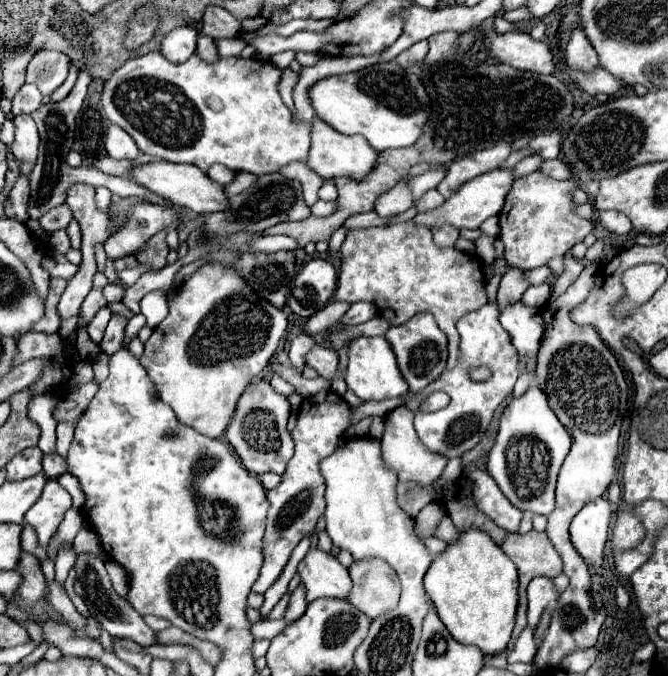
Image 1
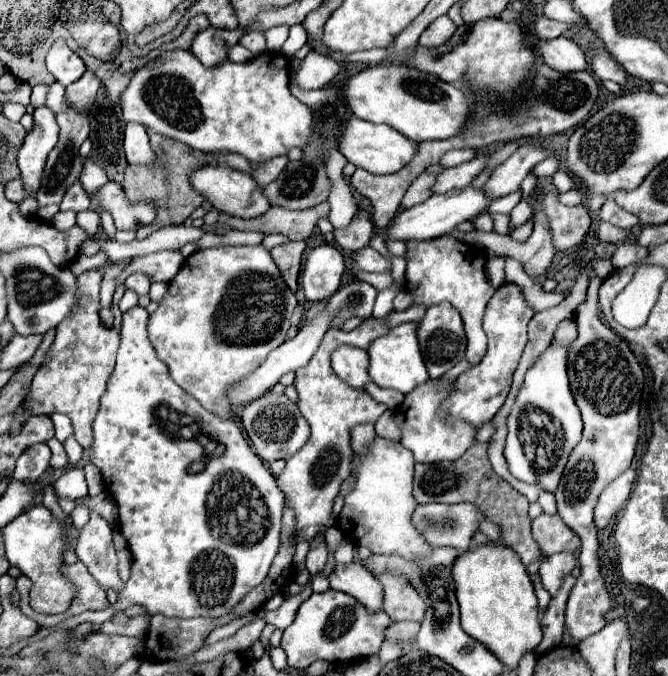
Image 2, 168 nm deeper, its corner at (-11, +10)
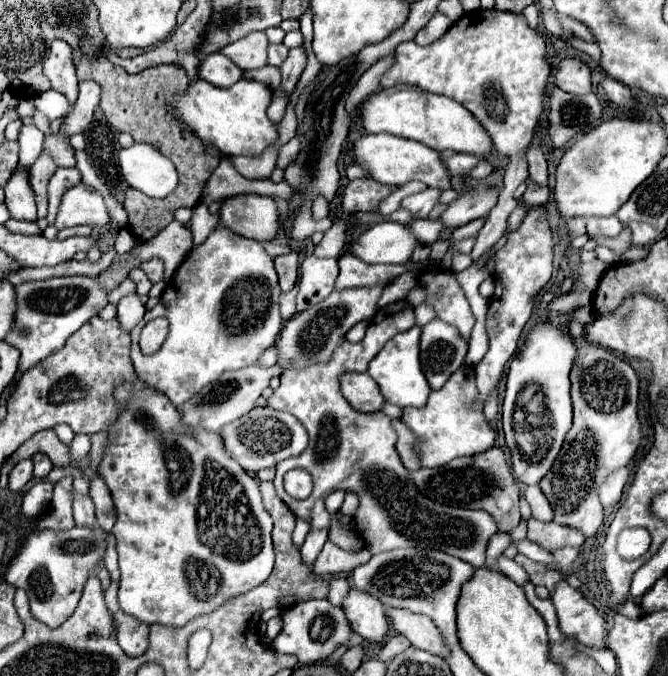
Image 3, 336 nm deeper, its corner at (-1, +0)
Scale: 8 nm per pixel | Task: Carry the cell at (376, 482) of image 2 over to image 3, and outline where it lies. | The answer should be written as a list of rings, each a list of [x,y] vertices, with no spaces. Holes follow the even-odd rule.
[[[348,492],[348,494],[346,494],[346,498],[344,498],[344,504],[342,504],[340,512],[342,512],[342,514],[346,514],[346,516],[354,516],[356,508],[358,508],[358,496],[356,496],[354,492]]]

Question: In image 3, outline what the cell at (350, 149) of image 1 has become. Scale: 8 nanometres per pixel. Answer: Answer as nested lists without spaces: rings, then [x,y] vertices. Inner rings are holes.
[[[366,134],[354,142],[354,160],[362,162],[362,166],[370,170],[370,176],[380,184],[402,186],[410,180],[420,180],[428,188],[440,188],[440,190],[450,188],[448,168],[440,158],[440,152],[428,148],[422,142],[414,142],[414,140],[392,136],[392,134]]]

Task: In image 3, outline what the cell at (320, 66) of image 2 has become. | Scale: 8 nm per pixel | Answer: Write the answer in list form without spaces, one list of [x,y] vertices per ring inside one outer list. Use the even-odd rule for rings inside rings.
[[[276,94],[274,100],[272,100],[272,104],[270,104],[270,108],[268,108],[268,118],[274,124],[278,124],[282,120],[284,112],[286,112],[286,96],[284,94]]]

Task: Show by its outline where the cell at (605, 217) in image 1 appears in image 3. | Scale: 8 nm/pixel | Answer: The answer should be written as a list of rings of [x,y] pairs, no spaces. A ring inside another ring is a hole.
[[[606,216],[606,218],[588,218],[588,236],[598,238],[598,236],[618,236],[622,230],[622,224],[616,216]]]

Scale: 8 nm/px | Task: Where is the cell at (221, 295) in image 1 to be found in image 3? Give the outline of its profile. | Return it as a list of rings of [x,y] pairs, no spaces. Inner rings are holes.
[[[216,226],[198,248],[190,250],[160,302],[134,326],[130,358],[138,378],[180,406],[190,394],[198,394],[202,386],[218,380],[224,372],[256,364],[260,354],[274,346],[282,330],[278,296],[274,260],[264,246],[234,234],[226,226]],[[158,316],[170,320],[170,332],[162,348],[146,356],[140,352],[138,336],[144,324]]]

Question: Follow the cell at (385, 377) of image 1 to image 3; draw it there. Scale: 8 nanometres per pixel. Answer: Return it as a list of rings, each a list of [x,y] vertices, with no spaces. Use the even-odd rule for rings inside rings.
[[[414,326],[402,334],[396,334],[392,340],[386,342],[386,346],[378,352],[378,356],[370,362],[370,368],[368,368],[370,376],[378,382],[386,402],[396,404],[400,408],[406,408],[406,406],[422,408],[426,406],[428,396],[432,392],[420,366],[420,334],[422,334],[420,326]]]

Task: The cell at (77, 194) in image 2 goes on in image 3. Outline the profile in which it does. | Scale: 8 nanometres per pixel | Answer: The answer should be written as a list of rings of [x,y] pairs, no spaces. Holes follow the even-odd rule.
[[[58,168],[54,172],[54,176],[50,178],[48,184],[48,213],[46,220],[48,225],[52,226],[58,212],[58,202],[62,198],[62,194],[68,190],[68,186],[76,186],[76,182],[80,180],[80,170],[78,168]]]

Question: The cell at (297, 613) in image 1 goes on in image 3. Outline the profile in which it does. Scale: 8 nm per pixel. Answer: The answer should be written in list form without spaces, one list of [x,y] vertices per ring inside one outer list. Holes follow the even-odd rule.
[[[324,528],[322,530],[310,530],[304,544],[302,544],[302,548],[300,548],[302,560],[306,564],[312,564],[318,558],[318,554],[320,554],[326,540],[328,540],[328,530],[324,530]]]

